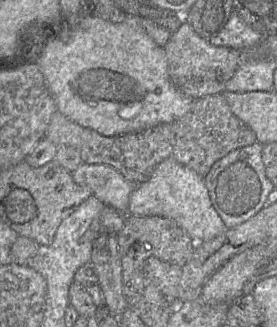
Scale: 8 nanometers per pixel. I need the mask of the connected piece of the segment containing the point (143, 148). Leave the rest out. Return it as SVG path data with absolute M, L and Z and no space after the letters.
M221 93L196 99L192 108L173 122L119 136L101 135L55 111L44 138L57 146L78 147L83 163L109 165L119 171L125 179L135 183L146 181L154 168L168 158L176 160L204 177L213 164L229 152L250 146L257 141L253 130L233 114Z

